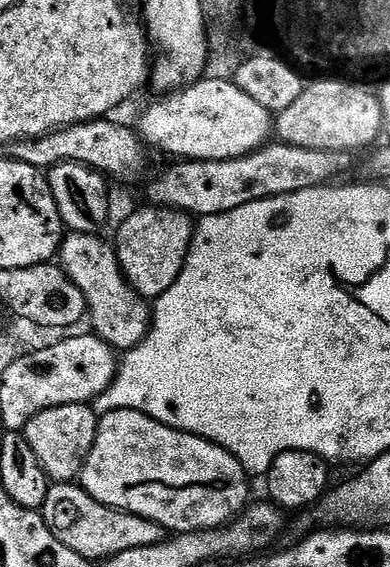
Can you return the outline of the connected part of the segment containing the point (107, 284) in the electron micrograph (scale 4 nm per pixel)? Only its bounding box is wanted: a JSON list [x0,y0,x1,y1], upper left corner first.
[60,232,152,350]

